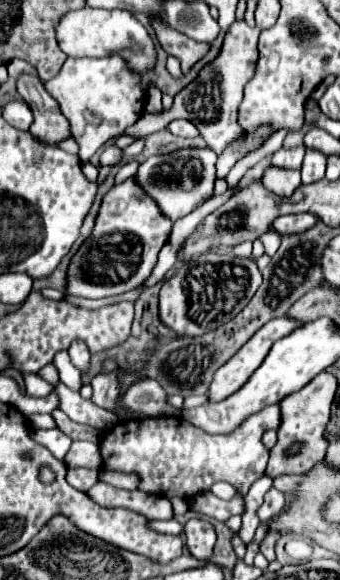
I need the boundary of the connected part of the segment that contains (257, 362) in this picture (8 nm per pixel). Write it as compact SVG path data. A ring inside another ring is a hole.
M285 316L269 320L259 332L253 334L253 338L243 344L213 376L209 388L207 388L207 398L209 402L219 402L233 394L247 378L261 366L265 356L269 354L273 342L279 338L291 334L295 328L299 328L299 322L289 320Z

